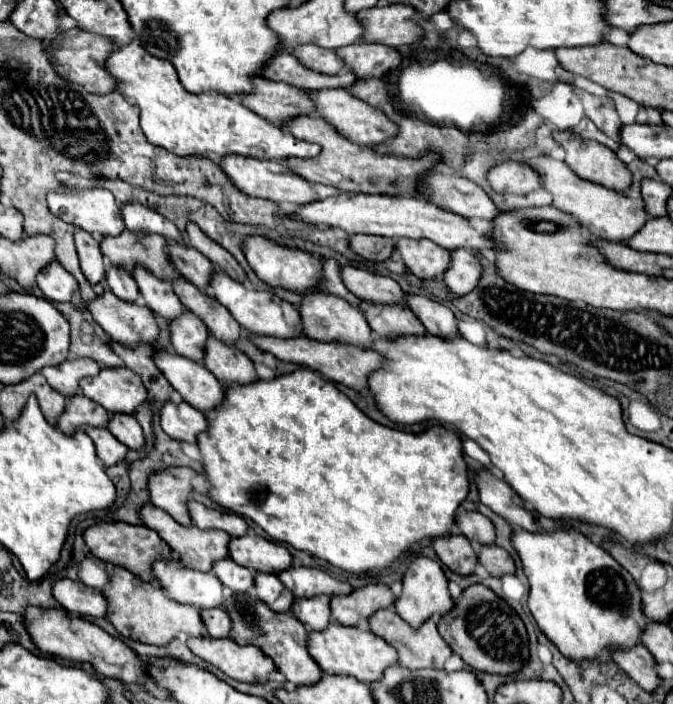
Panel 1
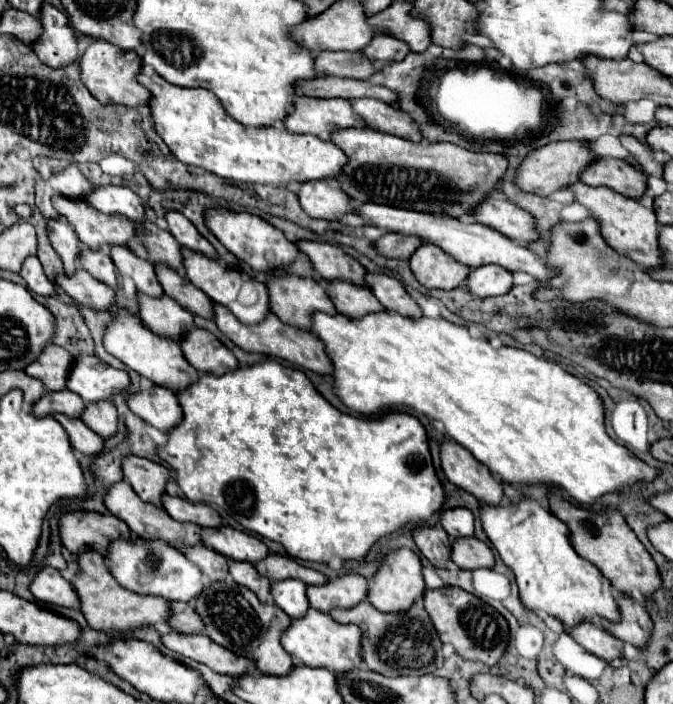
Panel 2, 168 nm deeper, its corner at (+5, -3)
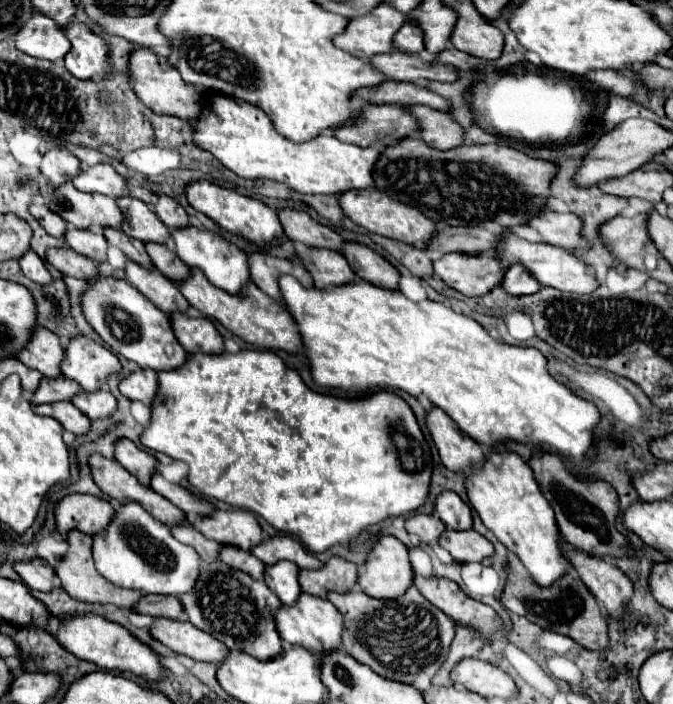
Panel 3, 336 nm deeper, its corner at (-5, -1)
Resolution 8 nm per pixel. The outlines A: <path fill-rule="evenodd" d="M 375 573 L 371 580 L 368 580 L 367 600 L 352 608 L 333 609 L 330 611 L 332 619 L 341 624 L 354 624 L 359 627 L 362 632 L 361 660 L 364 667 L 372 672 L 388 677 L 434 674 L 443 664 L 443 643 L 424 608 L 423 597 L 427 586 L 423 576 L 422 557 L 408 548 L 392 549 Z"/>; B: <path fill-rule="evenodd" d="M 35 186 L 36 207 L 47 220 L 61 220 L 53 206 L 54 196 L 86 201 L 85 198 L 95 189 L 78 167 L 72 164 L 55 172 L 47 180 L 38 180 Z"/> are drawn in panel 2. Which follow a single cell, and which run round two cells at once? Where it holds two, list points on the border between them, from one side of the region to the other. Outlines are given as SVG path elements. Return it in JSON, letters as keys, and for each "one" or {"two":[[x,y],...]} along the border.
{"A":{"two":[[367,600],[382,612],[403,612],[417,600],[422,600]]},"B":"one"}

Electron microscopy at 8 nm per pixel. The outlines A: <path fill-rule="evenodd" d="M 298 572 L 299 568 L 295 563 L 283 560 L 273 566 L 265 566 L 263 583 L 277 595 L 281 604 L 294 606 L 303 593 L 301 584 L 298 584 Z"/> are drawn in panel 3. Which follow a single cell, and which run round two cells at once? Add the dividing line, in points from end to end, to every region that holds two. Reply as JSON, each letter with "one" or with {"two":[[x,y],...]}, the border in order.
{"A":"one"}

